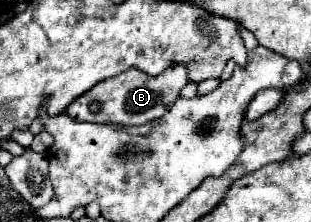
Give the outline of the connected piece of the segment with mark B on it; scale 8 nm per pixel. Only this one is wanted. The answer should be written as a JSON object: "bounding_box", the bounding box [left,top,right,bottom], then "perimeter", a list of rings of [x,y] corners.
{"bounding_box":[66,65,188,125],"perimeter":[[[170,65],[164,73],[150,77],[142,71],[124,71],[122,75],[104,79],[98,87],[92,87],[86,95],[80,95],[78,101],[70,103],[66,113],[74,121],[88,123],[114,123],[114,125],[144,125],[158,119],[164,113],[164,107],[174,103],[180,97],[180,89],[188,83],[188,69],[182,65]]]}

